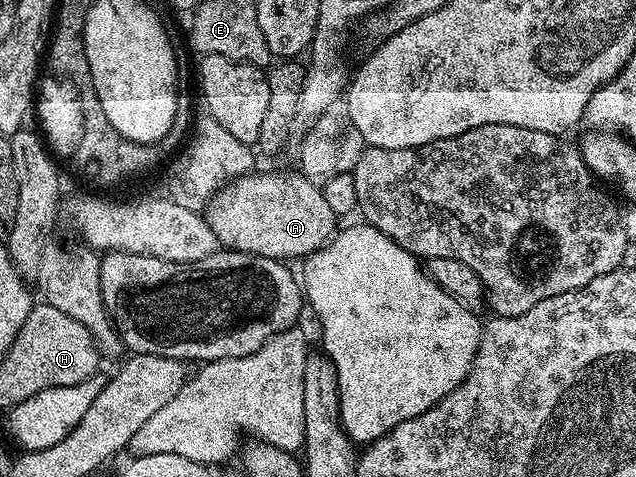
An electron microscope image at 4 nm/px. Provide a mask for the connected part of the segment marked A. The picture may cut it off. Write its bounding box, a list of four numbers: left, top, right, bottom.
[204,172,336,260]

